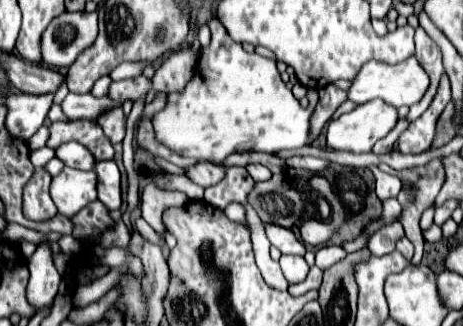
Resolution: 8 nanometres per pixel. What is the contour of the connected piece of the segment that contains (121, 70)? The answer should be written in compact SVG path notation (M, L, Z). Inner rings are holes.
M124 62L124 64L116 66L114 72L110 72L110 78L112 80L124 80L124 78L140 76L144 66L150 66L150 62Z

